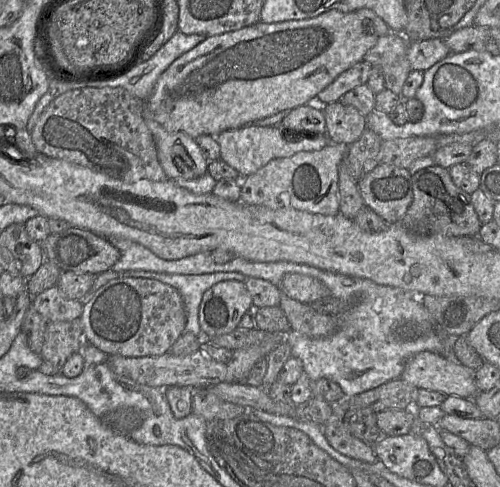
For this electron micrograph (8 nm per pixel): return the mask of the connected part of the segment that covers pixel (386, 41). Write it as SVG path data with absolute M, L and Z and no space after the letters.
M390 32L389 36L378 37L376 44L364 55L363 61L379 67L383 73L385 88L400 95L404 82L412 71L407 58L411 41L402 33L397 34L400 36Z

